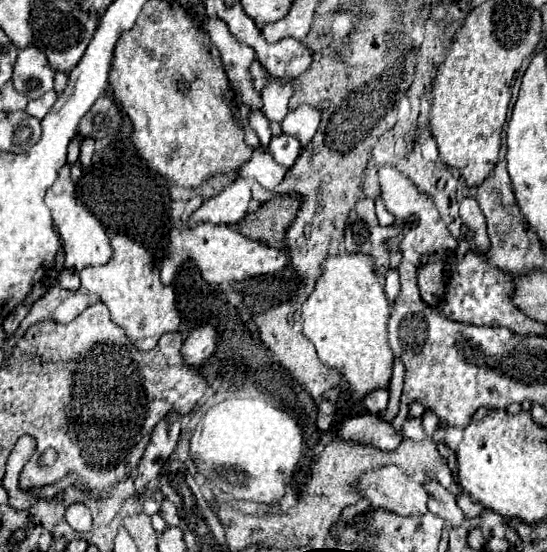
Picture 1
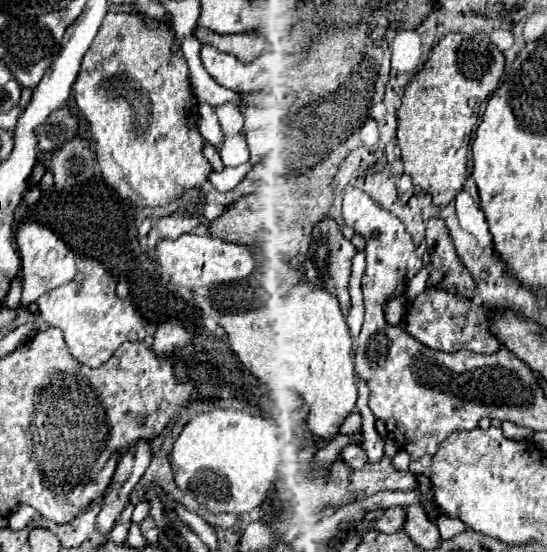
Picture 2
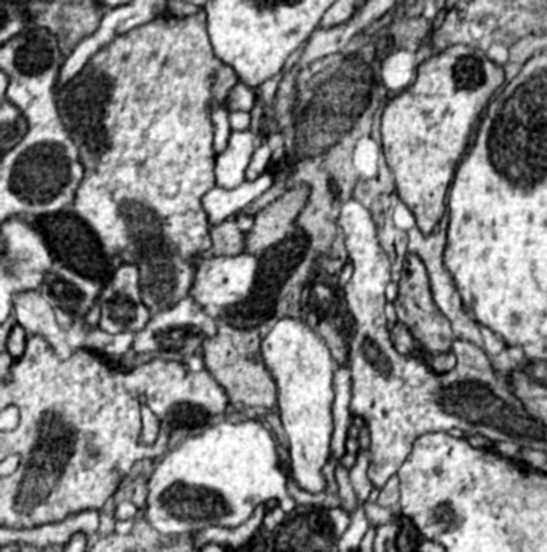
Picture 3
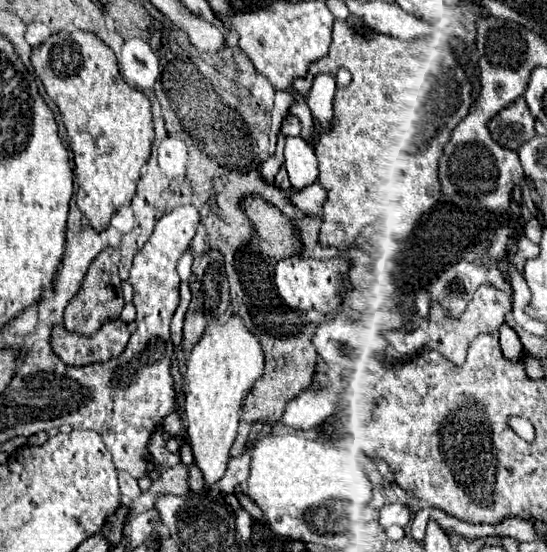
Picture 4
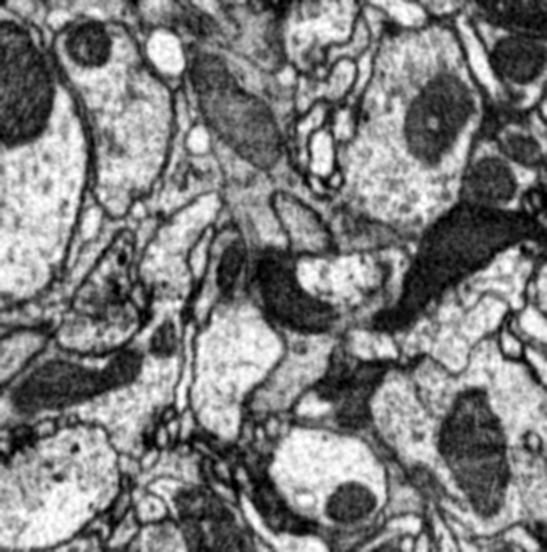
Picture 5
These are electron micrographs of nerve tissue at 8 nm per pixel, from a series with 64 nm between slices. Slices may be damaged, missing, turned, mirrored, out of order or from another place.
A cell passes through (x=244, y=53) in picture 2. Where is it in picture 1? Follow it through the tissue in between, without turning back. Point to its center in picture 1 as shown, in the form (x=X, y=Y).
(x=294, y=24)

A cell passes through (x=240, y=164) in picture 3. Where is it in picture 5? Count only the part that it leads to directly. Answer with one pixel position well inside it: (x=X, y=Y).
(x=322, y=163)

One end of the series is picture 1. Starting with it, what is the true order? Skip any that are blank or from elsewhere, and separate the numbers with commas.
1, 2, 5, 4, 3

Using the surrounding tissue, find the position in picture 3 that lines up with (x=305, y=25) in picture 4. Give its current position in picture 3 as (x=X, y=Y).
(x=235, y=13)

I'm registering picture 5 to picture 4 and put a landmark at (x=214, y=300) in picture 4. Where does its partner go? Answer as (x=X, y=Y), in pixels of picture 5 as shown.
(x=226, y=294)

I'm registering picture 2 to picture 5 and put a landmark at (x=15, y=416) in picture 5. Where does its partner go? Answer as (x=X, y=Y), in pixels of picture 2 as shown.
(x=542, y=421)

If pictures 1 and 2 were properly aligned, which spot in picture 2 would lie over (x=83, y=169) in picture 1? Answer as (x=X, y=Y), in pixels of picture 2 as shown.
(x=49, y=179)

